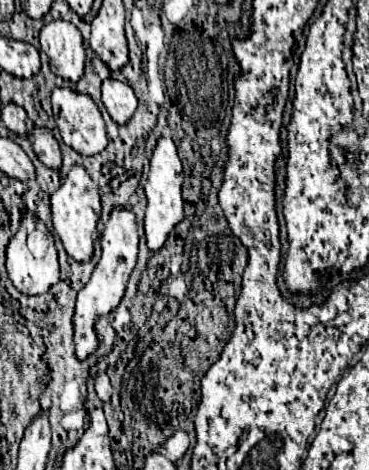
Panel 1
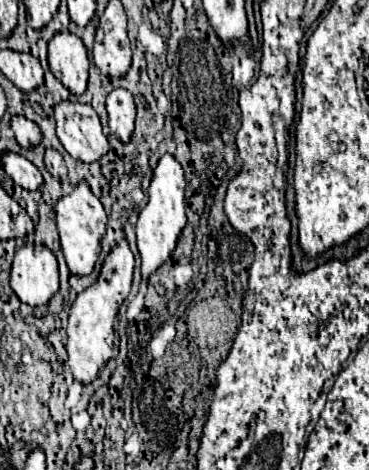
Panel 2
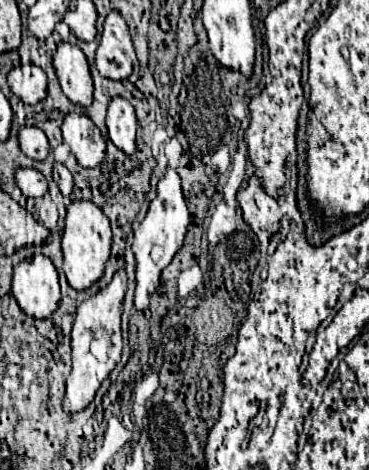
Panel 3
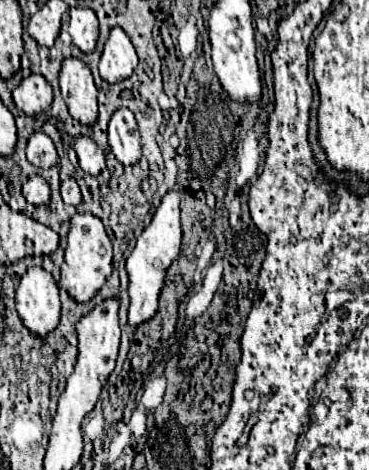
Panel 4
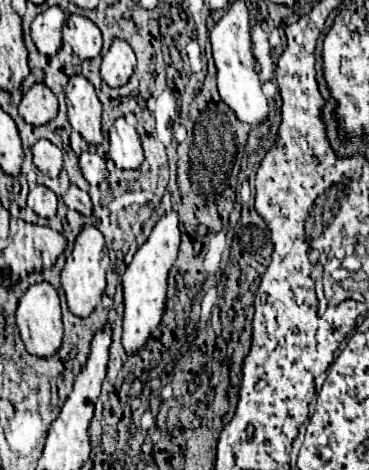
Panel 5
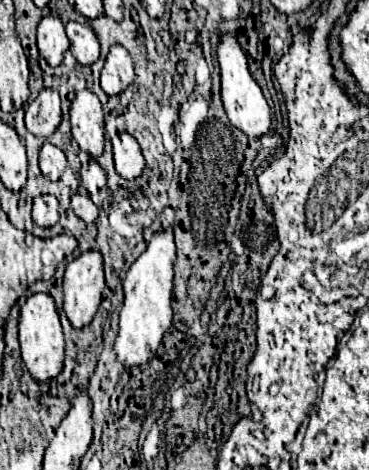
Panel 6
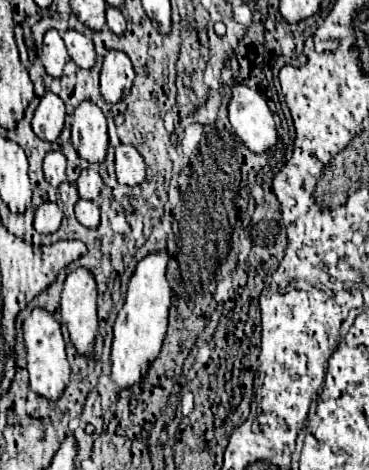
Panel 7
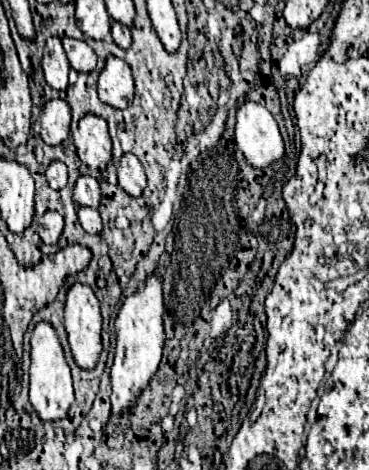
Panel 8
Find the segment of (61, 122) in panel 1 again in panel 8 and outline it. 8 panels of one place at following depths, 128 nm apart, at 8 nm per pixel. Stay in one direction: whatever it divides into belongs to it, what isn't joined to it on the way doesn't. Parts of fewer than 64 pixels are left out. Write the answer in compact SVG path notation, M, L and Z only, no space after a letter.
M80 176L76 186L74 186L72 200L80 206L98 208L98 204L100 204L100 184L98 184L98 180L92 178L92 176Z

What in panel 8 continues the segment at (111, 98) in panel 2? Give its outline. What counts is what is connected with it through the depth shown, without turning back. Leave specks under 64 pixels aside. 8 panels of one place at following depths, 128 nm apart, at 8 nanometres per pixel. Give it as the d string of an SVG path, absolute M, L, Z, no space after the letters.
M124 154L118 166L118 184L130 196L140 196L146 188L146 174L140 160L134 154Z

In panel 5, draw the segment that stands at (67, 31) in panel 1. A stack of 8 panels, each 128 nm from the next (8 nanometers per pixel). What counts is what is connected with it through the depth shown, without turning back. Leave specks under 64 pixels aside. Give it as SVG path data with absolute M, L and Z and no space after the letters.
M74 76L66 84L66 104L70 124L90 146L100 146L102 130L102 104L94 92L94 86L84 76Z

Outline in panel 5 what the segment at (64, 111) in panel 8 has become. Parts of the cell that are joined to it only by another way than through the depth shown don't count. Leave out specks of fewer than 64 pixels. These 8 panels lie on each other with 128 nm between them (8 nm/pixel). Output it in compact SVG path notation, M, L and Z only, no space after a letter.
M34 84L18 106L20 116L30 126L44 126L58 114L58 100L46 84Z

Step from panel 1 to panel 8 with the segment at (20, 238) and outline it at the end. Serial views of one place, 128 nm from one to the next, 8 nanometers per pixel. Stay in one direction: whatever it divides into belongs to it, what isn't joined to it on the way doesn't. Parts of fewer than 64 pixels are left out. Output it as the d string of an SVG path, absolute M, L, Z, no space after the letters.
M46 322L36 324L32 332L32 364L30 364L30 404L34 412L44 422L60 420L68 414L70 406L74 402L74 388L72 388L72 376L70 366L66 364L62 346L58 342L58 336L54 328Z

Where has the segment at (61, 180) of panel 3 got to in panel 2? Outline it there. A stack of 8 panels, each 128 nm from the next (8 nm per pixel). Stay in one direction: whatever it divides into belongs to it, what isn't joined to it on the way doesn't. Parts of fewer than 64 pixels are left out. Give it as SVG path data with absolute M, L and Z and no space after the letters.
M48 148L48 150L46 150L46 158L44 158L44 162L46 162L48 172L50 172L54 178L66 182L66 178L68 178L68 170L66 170L66 164L64 164L60 152L56 152L54 148Z

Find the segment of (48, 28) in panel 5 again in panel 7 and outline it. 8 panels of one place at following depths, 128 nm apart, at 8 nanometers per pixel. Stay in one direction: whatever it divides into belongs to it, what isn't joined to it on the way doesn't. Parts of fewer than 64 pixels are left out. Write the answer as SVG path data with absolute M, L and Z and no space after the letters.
M48 30L42 46L42 64L52 78L60 78L64 74L64 66L68 60L68 52L64 40L56 30Z

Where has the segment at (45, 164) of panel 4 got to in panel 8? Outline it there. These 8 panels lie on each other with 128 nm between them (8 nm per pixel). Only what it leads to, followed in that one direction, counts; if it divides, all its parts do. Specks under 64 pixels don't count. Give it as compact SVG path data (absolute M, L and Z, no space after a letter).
M58 160L52 162L48 166L48 170L46 170L46 178L48 178L50 188L62 190L66 186L66 182L68 182L68 168L66 168L66 164L64 162L58 162Z

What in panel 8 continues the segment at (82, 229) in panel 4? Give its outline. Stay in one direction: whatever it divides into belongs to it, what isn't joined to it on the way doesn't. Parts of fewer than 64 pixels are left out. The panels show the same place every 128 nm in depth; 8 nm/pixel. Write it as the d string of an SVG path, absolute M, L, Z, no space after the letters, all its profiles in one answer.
M74 284L68 290L64 326L74 362L84 370L92 370L102 352L102 316L90 286Z

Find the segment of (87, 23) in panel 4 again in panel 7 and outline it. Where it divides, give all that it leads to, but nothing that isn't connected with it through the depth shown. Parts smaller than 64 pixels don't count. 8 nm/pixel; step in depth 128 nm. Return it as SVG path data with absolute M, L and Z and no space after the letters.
M68 30L62 38L64 38L68 54L76 66L92 68L96 64L96 52L94 52L94 44L90 38L86 38L84 34L80 34L76 30Z

